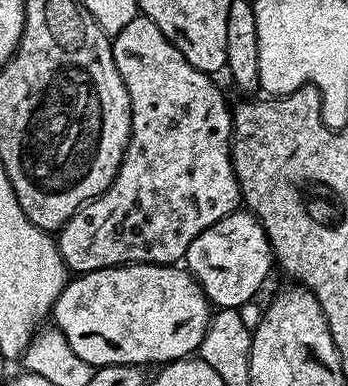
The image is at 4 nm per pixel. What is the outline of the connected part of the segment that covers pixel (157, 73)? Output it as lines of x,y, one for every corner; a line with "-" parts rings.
138,16
135,20
131,20
131,24
127,24
127,28
123,28
123,32
112,35
111,41
115,68
119,68
119,76
129,93
129,111
131,112
129,143
113,183
97,198
92,198
86,206
81,206
75,211
56,235
57,251
61,253
66,267
74,275
102,270
108,266
131,266
134,262
154,262
157,266
180,263
185,257
191,240
195,240
195,236
199,236
199,232
211,228
211,224
215,224
215,220
227,216
242,205
241,185
237,182
233,171
233,155
231,153
233,110
225,103
220,88
213,83
216,81
199,68
192,66
183,56
183,52
179,52
179,48
175,48
175,44
171,44
171,40
167,40
167,36
163,36
163,32
159,32
155,23
144,16

